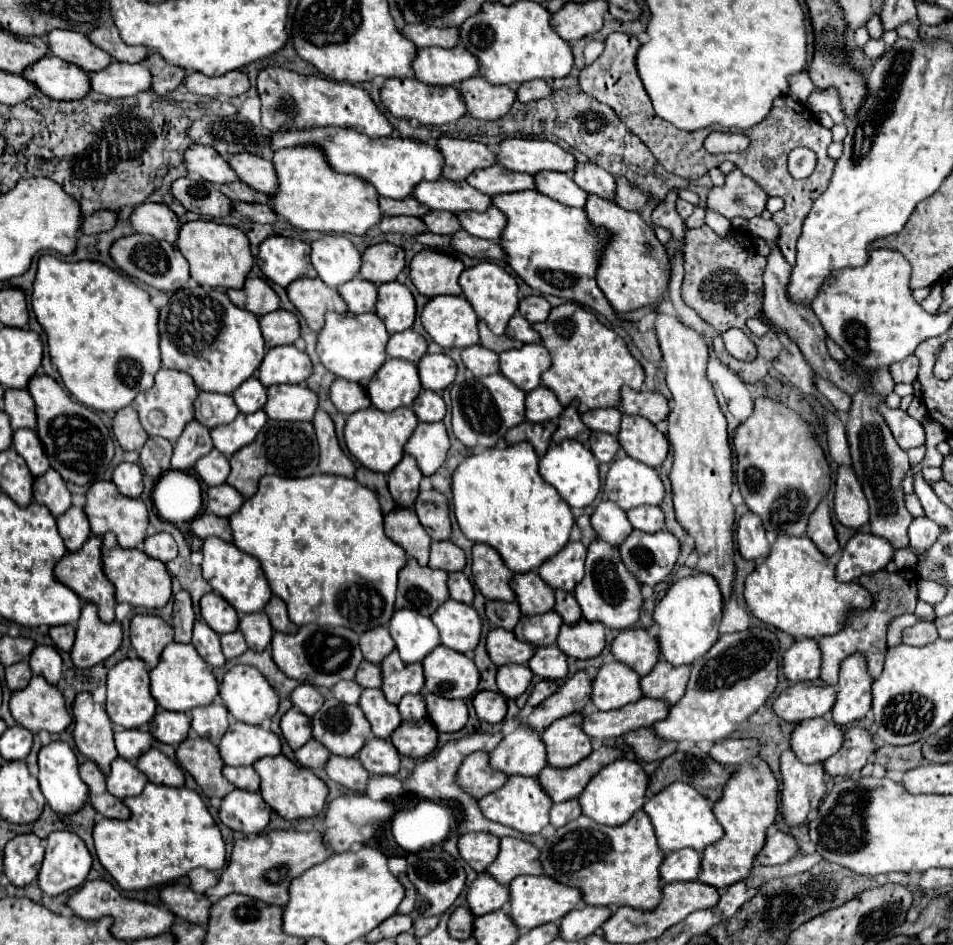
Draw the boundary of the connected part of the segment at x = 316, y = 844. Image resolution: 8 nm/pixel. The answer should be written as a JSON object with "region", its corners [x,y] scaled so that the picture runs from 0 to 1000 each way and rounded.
{"region":[[[285,878],[271,883],[267,887],[254,887],[246,891],[246,899],[241,906],[241,916],[231,925],[229,935],[216,942],[222,954],[235,950],[239,946],[256,946],[279,957],[298,959],[302,952],[302,938],[306,929],[315,927],[323,919],[340,912],[348,902],[340,895],[334,878],[327,880],[306,880],[306,878]]]}

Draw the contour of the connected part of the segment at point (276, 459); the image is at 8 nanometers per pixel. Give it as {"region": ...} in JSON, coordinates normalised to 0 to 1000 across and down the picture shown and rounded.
{"region":[[[281,444],[269,466],[241,485],[243,499],[239,512],[254,525],[262,527],[271,519],[271,508],[279,502],[292,502],[296,506],[319,506],[334,499],[334,468],[327,447],[292,447]]]}

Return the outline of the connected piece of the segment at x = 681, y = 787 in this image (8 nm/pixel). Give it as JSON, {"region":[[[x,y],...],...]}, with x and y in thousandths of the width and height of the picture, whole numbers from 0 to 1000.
{"region":[[[709,828],[709,830],[699,832],[695,838],[680,844],[674,857],[678,857],[678,861],[686,874],[690,895],[697,904],[703,904],[703,902],[709,902],[716,897],[739,899],[741,895],[745,895],[758,887],[758,876],[749,868],[745,849],[737,840],[732,840],[724,830]]]}

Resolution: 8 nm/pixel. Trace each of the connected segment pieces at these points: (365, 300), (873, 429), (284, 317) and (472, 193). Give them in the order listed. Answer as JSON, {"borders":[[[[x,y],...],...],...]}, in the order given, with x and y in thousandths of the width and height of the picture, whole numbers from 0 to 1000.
{"borders":[[[[374,292],[371,296],[359,301],[359,305],[355,305],[355,309],[363,317],[365,328],[369,332],[392,330],[392,324],[397,317],[397,305],[395,305],[395,301],[382,296],[380,292]]],[[[923,389],[915,396],[911,402],[917,411],[917,417],[911,419],[907,413],[894,419],[894,430],[888,440],[890,449],[890,472],[894,480],[894,493],[896,499],[905,512],[905,519],[913,533],[913,563],[917,567],[930,569],[938,582],[953,580],[953,557],[957,550],[957,544],[949,535],[949,519],[946,508],[951,499],[955,497],[955,489],[951,478],[940,470],[934,453],[925,444],[925,440],[919,434],[919,425],[928,419],[932,419],[938,413],[938,402],[930,389]]],[[[290,328],[273,337],[273,349],[279,368],[288,368],[294,364],[308,364],[308,360],[315,356],[315,341],[311,332],[302,328]]],[[[453,190],[441,193],[434,197],[432,207],[447,216],[451,222],[470,222],[474,226],[489,222],[510,222],[516,216],[516,210],[495,199],[491,193],[474,193],[474,190]]]]}

